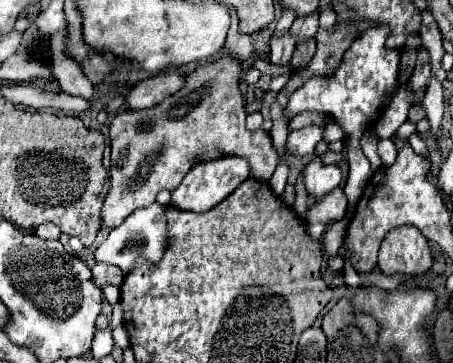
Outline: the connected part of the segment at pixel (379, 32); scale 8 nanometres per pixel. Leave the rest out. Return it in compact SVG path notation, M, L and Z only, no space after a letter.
M377 25L377 27L365 29L353 41L353 45L345 51L339 67L333 73L319 75L319 77L313 75L311 79L307 79L303 83L303 87L299 87L293 93L289 105L285 107L287 119L295 117L301 111L317 111L317 113L333 117L333 121L343 129L345 145L347 145L347 161L349 161L349 177L347 177L343 191L345 191L351 207L357 205L357 201L361 199L361 195L373 175L369 159L365 157L365 153L359 145L359 139L367 127L377 123L377 119L381 117L387 101L391 99L391 95L395 93L397 83L399 83L401 51L389 49L385 45L389 33L391 31L387 25Z

